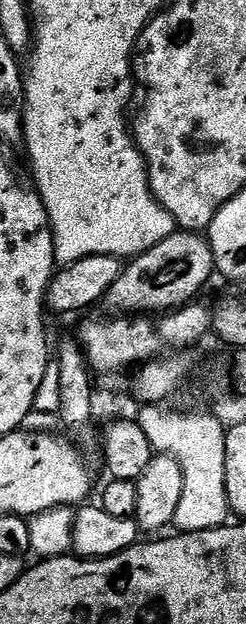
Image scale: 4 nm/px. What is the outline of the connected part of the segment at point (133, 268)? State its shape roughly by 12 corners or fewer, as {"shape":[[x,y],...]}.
{"shape":[[175,231],[132,258],[103,302],[160,315],[215,277],[208,240]]}

